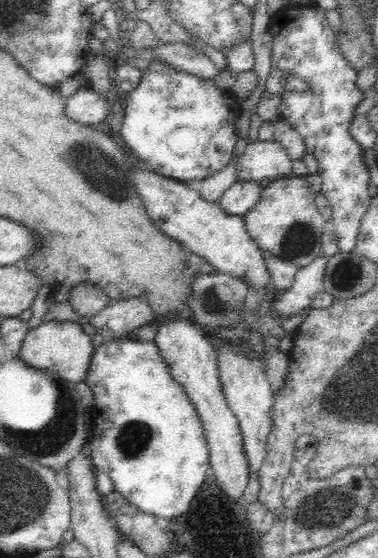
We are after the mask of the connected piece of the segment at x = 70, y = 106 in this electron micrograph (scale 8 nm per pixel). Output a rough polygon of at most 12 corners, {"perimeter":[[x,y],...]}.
{"perimeter":[[82,87],[65,100],[63,114],[81,126],[107,117],[110,99]]}

